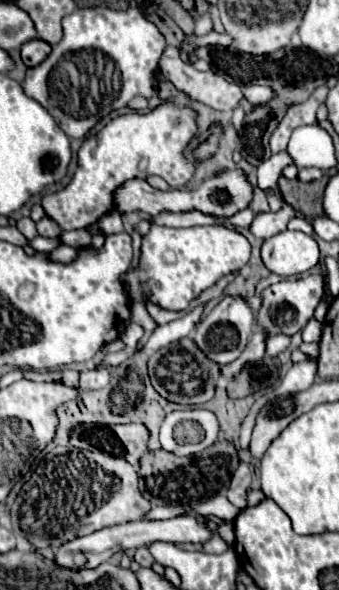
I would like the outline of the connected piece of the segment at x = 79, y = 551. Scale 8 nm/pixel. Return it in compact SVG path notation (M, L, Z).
M180 515L174 519L166 519L166 521L150 521L150 519L142 519L142 521L132 521L132 523L124 523L124 525L114 525L114 527L106 527L100 529L96 533L90 533L86 537L78 537L66 545L62 545L56 553L56 563L68 569L94 569L98 567L104 559L112 557L118 551L126 551L126 549L138 549L138 547L150 547L156 541L166 541L166 543L202 543L210 537L208 529L198 525L198 521L192 515Z

